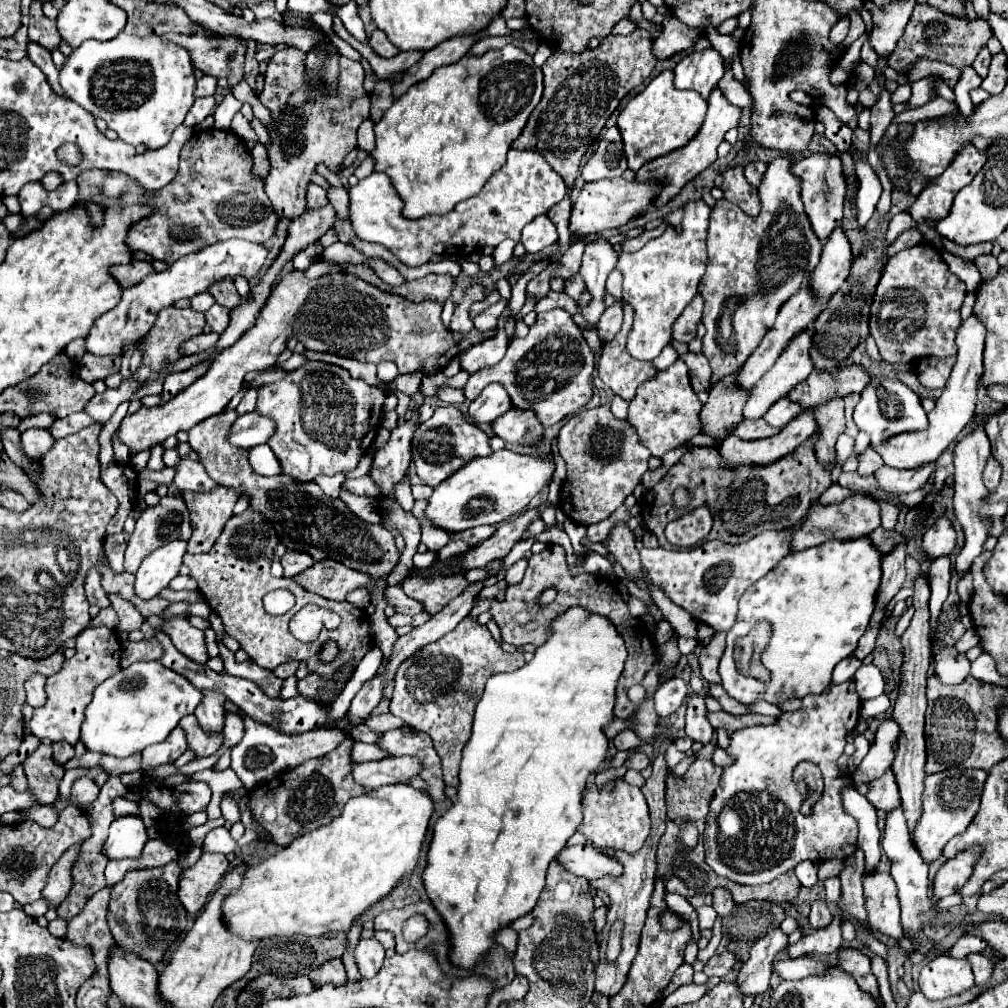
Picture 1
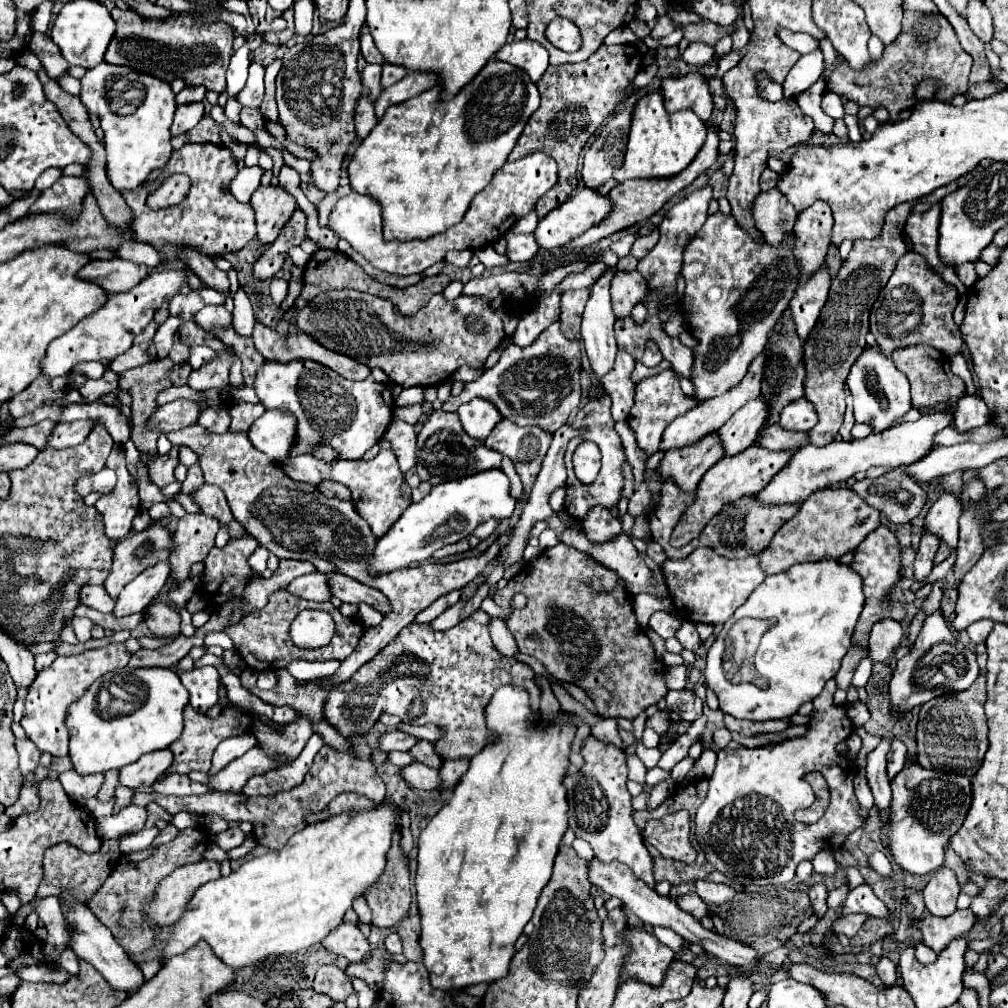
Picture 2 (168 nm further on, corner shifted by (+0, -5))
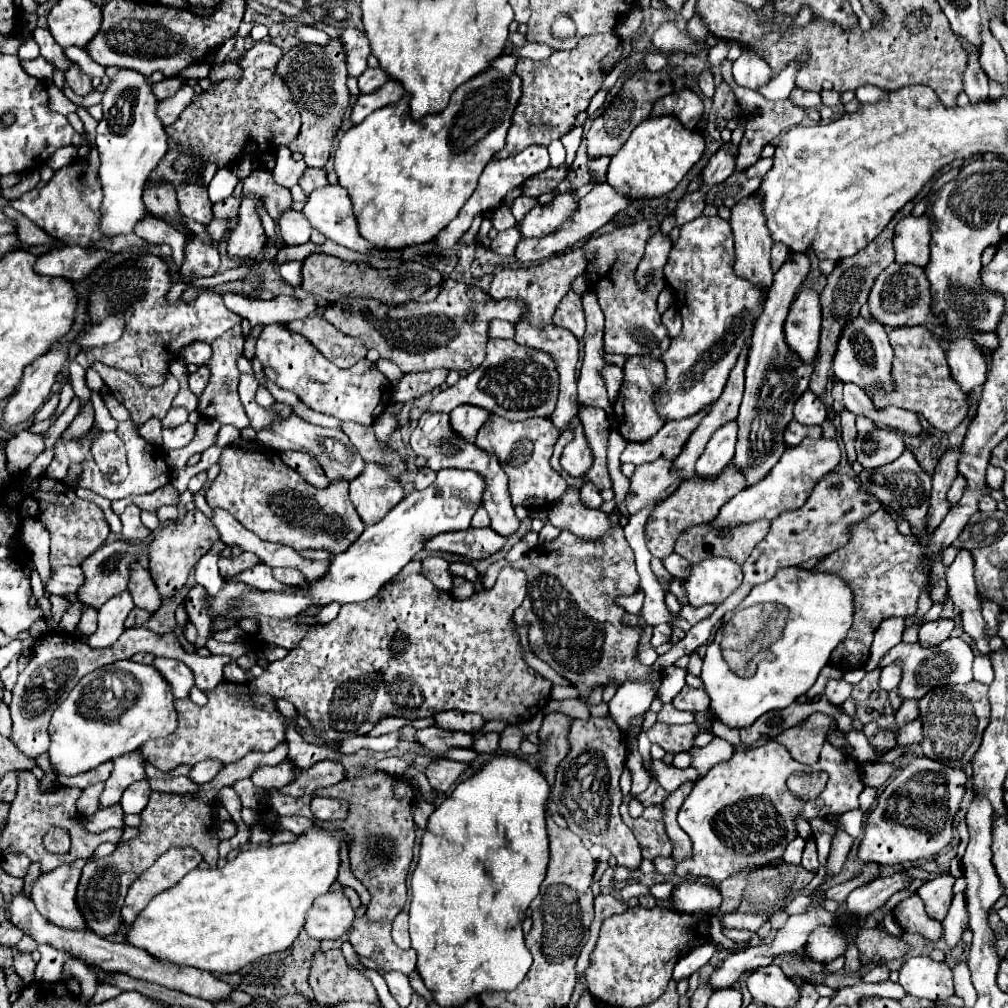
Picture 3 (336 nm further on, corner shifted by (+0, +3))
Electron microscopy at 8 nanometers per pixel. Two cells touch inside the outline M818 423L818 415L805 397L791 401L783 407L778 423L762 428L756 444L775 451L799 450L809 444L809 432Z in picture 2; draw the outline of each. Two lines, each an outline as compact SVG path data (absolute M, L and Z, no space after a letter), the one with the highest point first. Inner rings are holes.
M804 396L783 407L778 420L779 426L783 429L797 432L809 432L816 423L817 412Z
M771 423L762 428L756 444L772 452L799 450L809 444L809 437L807 432L788 431L780 427L778 423Z

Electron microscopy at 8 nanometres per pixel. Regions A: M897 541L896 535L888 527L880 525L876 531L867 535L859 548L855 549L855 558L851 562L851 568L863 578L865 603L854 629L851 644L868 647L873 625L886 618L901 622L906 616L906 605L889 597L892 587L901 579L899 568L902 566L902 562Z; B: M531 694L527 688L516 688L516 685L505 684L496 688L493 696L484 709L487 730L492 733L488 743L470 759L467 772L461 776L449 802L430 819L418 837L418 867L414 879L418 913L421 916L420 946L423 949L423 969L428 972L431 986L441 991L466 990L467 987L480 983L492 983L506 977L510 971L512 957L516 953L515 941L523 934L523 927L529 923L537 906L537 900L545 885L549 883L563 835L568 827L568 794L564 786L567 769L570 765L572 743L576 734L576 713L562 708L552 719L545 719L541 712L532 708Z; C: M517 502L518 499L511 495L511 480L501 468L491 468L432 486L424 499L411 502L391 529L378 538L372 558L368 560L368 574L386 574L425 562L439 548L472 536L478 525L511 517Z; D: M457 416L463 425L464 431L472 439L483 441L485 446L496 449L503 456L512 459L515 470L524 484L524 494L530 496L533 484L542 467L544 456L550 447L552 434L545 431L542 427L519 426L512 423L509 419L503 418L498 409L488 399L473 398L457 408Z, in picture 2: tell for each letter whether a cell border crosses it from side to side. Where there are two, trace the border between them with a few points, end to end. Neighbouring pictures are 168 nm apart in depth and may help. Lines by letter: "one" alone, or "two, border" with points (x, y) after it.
A: one
B: one
C: one
D: two, border (503, 418), (490, 431), (484, 441)

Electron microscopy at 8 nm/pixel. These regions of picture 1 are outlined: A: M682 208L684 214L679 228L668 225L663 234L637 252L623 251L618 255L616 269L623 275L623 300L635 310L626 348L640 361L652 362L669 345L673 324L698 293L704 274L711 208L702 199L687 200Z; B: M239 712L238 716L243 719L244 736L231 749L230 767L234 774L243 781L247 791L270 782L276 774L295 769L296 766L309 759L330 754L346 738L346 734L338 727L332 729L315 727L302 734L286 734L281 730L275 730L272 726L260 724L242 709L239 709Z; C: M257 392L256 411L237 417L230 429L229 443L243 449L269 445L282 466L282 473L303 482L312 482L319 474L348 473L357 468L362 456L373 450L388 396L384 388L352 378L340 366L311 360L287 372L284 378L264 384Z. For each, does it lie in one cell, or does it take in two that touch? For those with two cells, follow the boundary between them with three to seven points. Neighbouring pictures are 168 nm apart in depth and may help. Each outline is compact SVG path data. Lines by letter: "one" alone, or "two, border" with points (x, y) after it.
A: one
B: one
C: two, border (256, 411), (267, 415), (274, 422), (274, 434), (269, 439), (268, 444)

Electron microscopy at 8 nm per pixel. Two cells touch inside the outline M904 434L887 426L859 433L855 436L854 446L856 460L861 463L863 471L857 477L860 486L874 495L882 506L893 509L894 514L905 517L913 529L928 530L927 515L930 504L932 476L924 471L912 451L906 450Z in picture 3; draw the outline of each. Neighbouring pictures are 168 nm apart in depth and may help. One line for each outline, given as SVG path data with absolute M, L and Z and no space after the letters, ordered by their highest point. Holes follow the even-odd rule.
M887 426L855 436L856 460L865 469L875 469L898 459L907 448L904 434Z
M905 450L895 461L875 469L865 469L860 472L857 480L864 490L874 495L882 506L893 509L894 514L905 517L913 529L928 530L927 515L930 504L932 476L924 471L912 451Z

